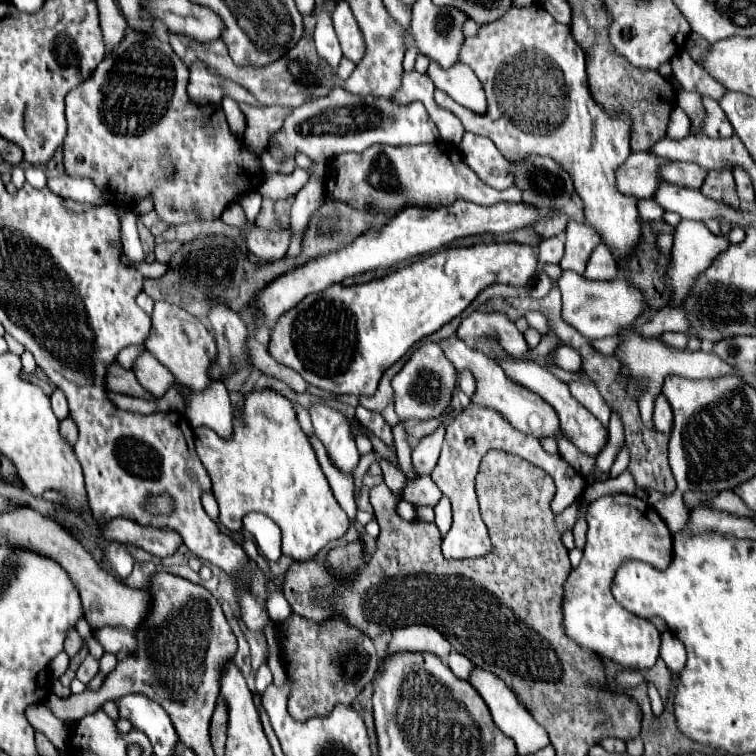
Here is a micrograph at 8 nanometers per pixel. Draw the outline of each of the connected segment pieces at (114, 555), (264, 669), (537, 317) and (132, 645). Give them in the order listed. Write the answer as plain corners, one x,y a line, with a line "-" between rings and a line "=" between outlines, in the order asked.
105,543
105,555
107,561
113,565
113,569
117,571
117,575
121,579
127,579
133,569
133,559
125,551
125,547
121,543
=
263,663
257,673
255,673
255,693
261,697
265,693
265,689
273,683
273,675
271,675
271,669
=
529,311
529,313
525,315
525,319
527,319
529,325
535,327
541,335
547,335
547,331
549,331
549,327
547,327
547,319
545,319
539,311
=
103,627
103,631
95,631
93,635
103,645
103,649
107,653
119,653
121,649
125,649
129,653
135,653
137,651
135,635
131,635
129,631
115,629
115,627

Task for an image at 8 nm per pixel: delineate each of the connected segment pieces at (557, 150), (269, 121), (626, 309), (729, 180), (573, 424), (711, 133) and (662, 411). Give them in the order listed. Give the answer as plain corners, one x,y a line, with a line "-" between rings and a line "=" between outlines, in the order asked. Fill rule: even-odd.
541,5
513,7
503,19
499,19
499,23
489,23
487,27
481,27
477,35
463,41
459,51
459,63
469,65
483,83
483,89
487,93
487,111
483,115
473,113
471,109
455,103
445,91
439,89
435,91
435,103
455,113
461,119
465,131
491,139
507,161
521,161
529,155
551,157
563,171
571,175
575,191
583,201
585,223
601,235
601,241
613,253
615,261
633,255
641,241
641,217
637,211
639,199
623,195
617,189
615,181
615,171
627,161
631,153
631,121
623,113
611,117
591,97
585,73
585,53
575,43
571,29
555,23
555,19
551,19
551,15
=
239,103
243,115
247,117
247,129
243,133
245,143
255,155
261,155
267,145
267,137
273,131
279,131
285,119
291,115
289,107
251,107
247,103
=
565,271
557,281
561,289
561,317
565,323
575,327
587,339
603,339
619,333
641,315
645,309
645,299
639,291
635,291
627,279
613,281
589,281
573,271
=
709,171
709,177
706,177
700,191
706,197
722,203
731,203
733,207
741,205
735,195
735,181
731,171
=
501,359
501,367
507,371
507,375
513,379
513,381
517,381
517,383
521,383
523,387
527,387
527,389
531,389
533,393
537,393
543,401
547,401
553,409
555,409
555,413
557,413
557,417
559,417
559,427
561,427
561,433
581,451
581,453
585,453
585,455
589,455
589,457
597,457
601,451
603,451
603,447
605,447
605,443
607,443
607,439
609,439
609,431
601,425
601,421
597,419
597,417
593,417
571,393
569,393
569,387
563,383
563,381
559,381
559,379
555,379
547,369
545,369
545,365
537,365
537,363
533,363
533,361
519,361
519,359
=
701,97
703,101
703,109
705,109
705,119
701,123
701,133
699,135
707,135
707,137
717,137
717,139
725,139
733,135
733,127
727,121
723,109
719,107
719,103
711,97
=
659,395
657,403
655,403
655,411
653,411
655,429
669,435
671,433
671,419
673,419
673,413
671,413
669,403
667,403
667,399
663,399
663,395

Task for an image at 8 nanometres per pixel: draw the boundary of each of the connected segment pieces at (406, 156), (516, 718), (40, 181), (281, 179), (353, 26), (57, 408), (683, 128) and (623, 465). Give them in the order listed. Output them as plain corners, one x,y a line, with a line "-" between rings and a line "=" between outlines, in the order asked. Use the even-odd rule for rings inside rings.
375,143
363,153
343,153
331,163
331,169
325,171
325,187
327,195
333,199
349,201
357,209
363,209
369,203
385,213
401,209
407,203
417,203
419,207
451,205
459,197
479,205
491,205
499,201
521,201
519,187
509,187
505,191
491,189
463,161
463,155
457,147
447,147
439,143
399,147
=
475,669
475,671
471,673
469,683
477,689
477,693
479,693
479,695
483,697
483,701
487,703
495,725
497,725
509,739
513,739
515,749
517,749
519,755
533,755
533,753
537,753
539,749
543,749
545,745
549,745
547,731
545,731
539,723
535,723
533,715
519,703
519,699
515,697
515,693
513,693
507,685
503,685
497,675
491,675
489,671
483,671
483,669
=
27,167
25,177
27,177
27,183
31,183
33,187
45,187
47,185
45,173
41,169
37,169
37,167
=
295,169
291,175
277,175
277,173
265,173
263,183
259,185
259,193
263,197
269,197
273,201
289,199
299,193
299,189
309,181
309,175
303,169
=
347,1
337,3
337,7
333,11
333,27
339,37
343,55
347,59
351,59
353,63
359,63
365,55
365,39
363,39
363,33
359,29
=
55,389
51,393
51,407
53,407
53,411
59,419
67,417
67,401
65,401
65,395
63,395
61,389
=
675,107
675,109
671,111
671,119
669,119
667,135
669,135
671,139
687,137
687,133
689,133
689,125
691,125
691,121
689,121
687,113
685,113
681,107
=
623,447
623,449
619,451
619,455
617,455
617,459
615,459
613,467
609,469
609,479
619,477
619,475
621,475
625,469
627,469
627,449

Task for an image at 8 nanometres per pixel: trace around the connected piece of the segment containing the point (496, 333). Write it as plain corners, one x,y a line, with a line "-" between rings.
473,311
467,319
463,319
463,323
457,329
459,339
491,337
491,335
499,341
499,345
507,353
515,357
523,357
529,351
523,333
501,311
491,311
491,313

